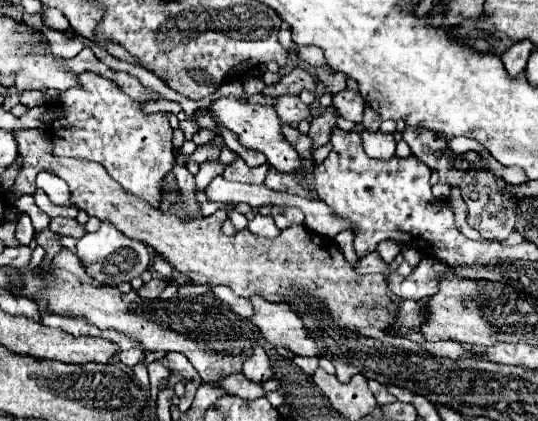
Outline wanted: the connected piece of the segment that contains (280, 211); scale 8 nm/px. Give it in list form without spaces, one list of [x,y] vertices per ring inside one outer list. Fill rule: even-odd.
[[[276,206],[274,212],[272,212],[272,218],[276,222],[276,226],[280,230],[284,228],[290,228],[294,224],[304,224],[304,216],[298,208],[286,208],[286,206]]]

